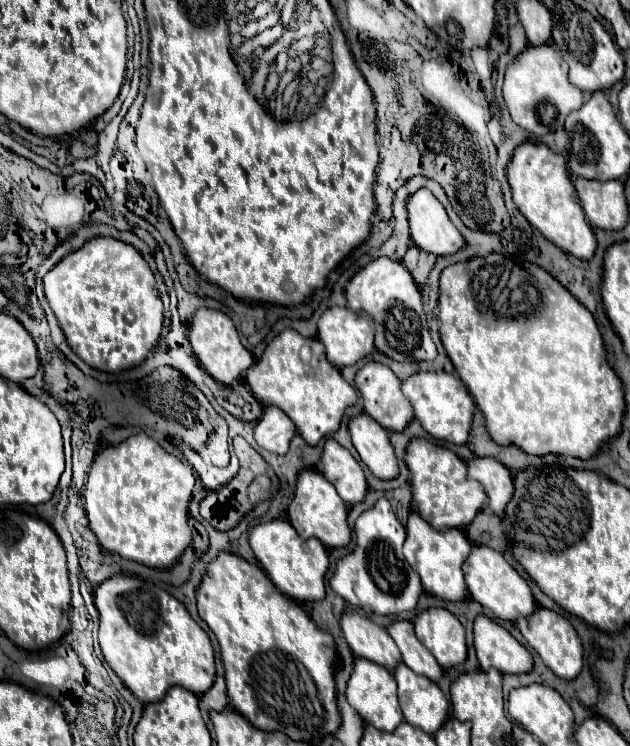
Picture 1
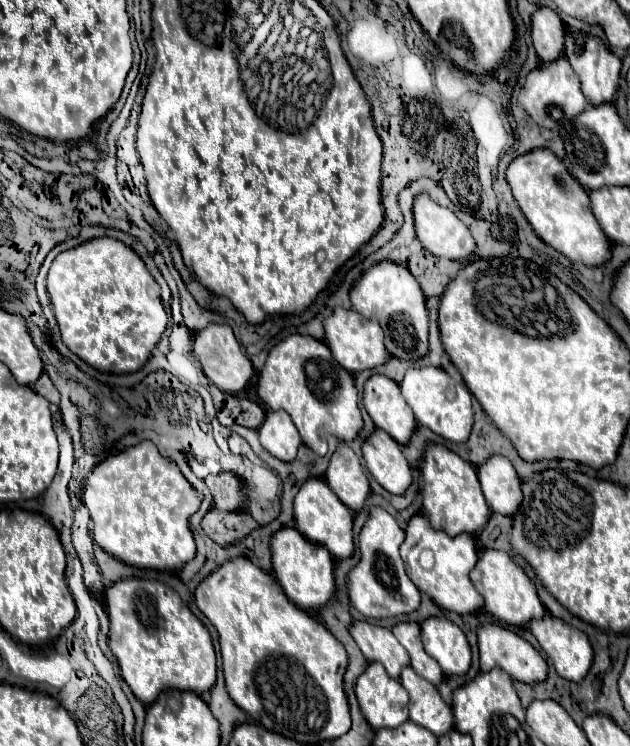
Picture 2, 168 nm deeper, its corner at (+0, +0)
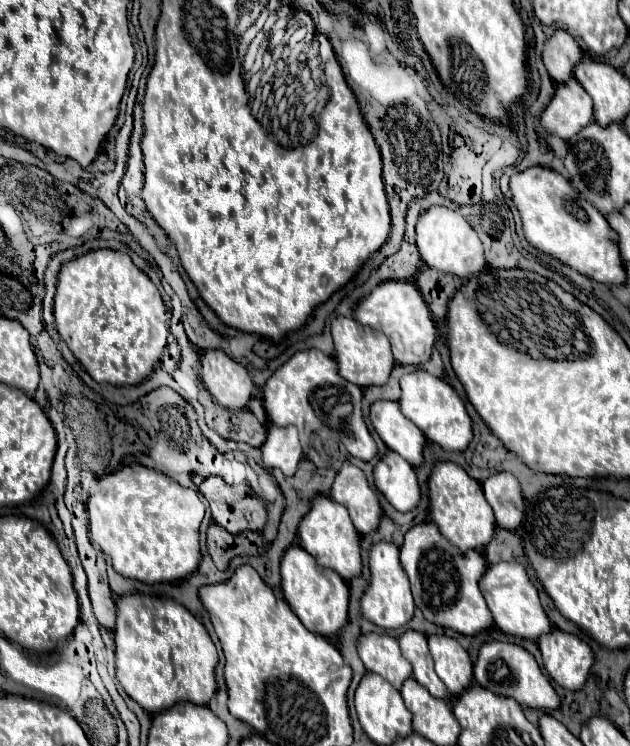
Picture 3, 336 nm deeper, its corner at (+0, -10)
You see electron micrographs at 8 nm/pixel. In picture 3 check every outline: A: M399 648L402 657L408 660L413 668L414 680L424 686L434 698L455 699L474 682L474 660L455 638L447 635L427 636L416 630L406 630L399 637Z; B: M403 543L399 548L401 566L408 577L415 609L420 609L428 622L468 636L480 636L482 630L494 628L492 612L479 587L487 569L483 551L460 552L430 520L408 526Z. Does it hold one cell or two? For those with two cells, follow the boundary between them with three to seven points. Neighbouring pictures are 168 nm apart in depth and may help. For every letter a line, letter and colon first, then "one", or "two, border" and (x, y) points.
A: two, border (427, 636), (428, 650), (432, 658), (434, 671), (450, 696)
B: one

